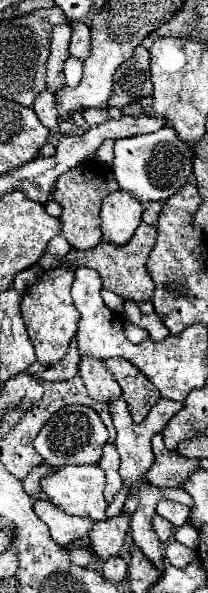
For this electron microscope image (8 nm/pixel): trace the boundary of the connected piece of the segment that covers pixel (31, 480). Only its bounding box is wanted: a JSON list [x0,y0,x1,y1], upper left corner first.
[23,465,51,495]

